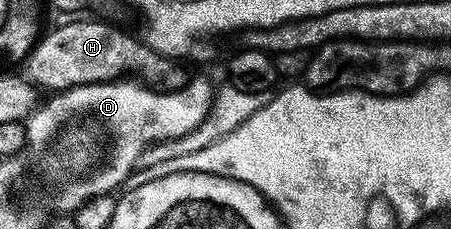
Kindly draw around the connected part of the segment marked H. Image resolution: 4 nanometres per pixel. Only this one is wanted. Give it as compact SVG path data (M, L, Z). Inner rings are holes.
M78 17L75 23L66 23L55 31L47 30L35 43L24 60L25 78L35 87L47 92L68 91L89 83L113 83L123 77L133 77L155 91L178 91L188 82L188 74L177 58L161 55L141 38L133 39L106 23L97 23L94 17Z

